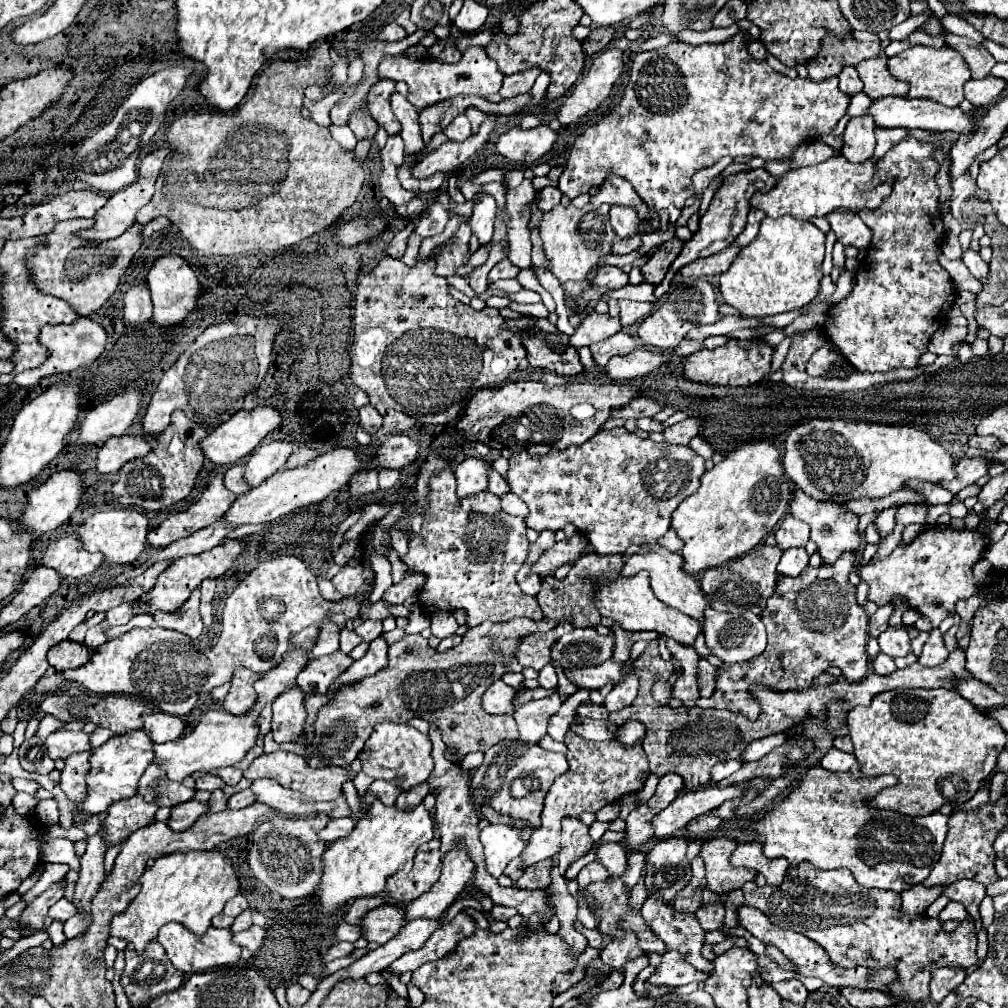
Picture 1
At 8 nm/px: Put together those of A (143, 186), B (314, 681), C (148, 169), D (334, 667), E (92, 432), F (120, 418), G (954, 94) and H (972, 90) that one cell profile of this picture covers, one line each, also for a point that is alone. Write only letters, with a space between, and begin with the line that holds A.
A C
B D
E F
G
H

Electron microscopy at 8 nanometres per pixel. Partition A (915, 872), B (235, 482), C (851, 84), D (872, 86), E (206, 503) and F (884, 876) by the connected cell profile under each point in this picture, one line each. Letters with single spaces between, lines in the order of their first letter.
A F
B
C
D
E

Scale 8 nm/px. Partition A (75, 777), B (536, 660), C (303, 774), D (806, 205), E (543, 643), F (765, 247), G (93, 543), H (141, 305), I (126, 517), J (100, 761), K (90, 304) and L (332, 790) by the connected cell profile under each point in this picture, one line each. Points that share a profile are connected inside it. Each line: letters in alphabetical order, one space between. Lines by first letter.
A
B E
C L
D
F
G I
H
J
K

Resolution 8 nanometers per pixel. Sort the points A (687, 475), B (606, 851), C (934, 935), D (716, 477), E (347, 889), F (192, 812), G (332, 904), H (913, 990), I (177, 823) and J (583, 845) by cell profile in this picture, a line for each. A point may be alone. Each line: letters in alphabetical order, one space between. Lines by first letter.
A
B
C H
D
E G
F I
J

